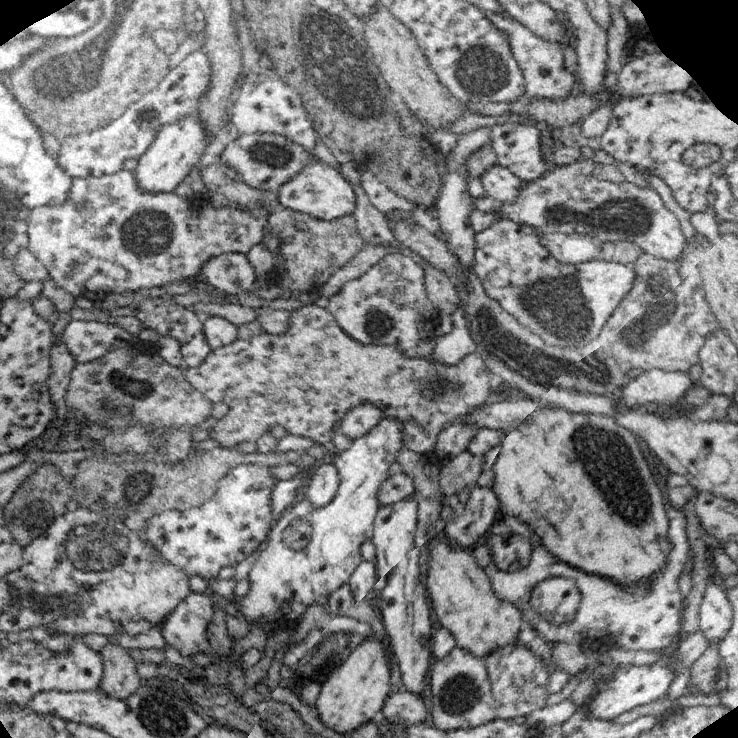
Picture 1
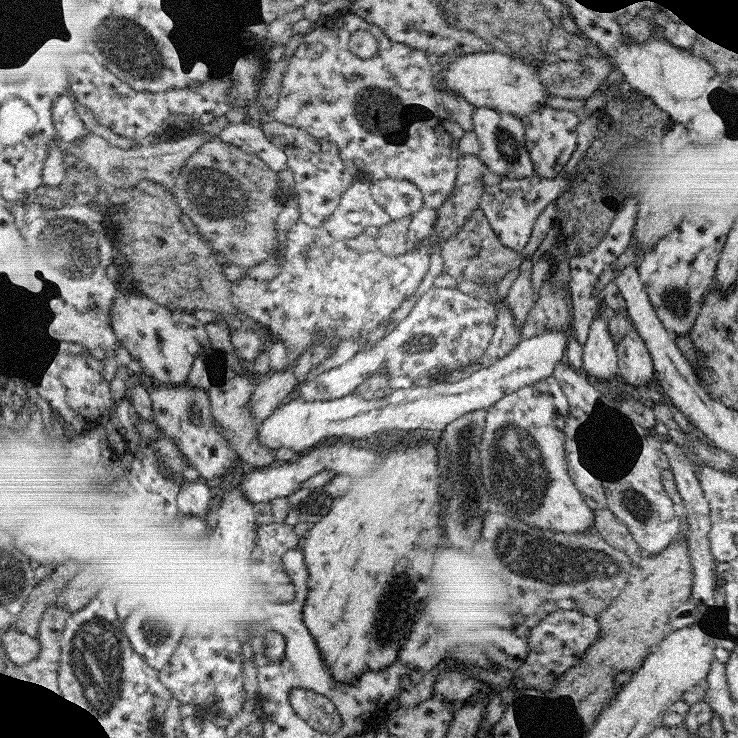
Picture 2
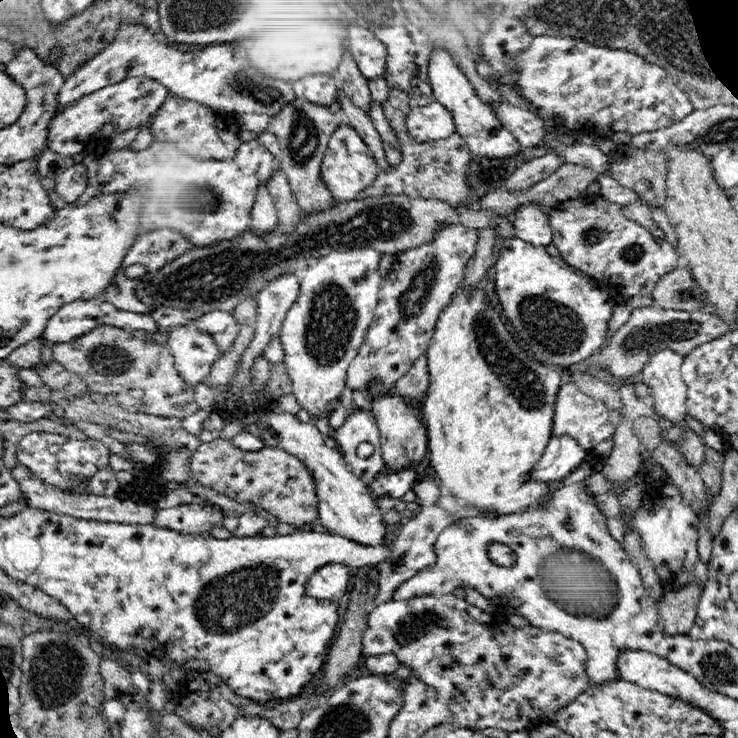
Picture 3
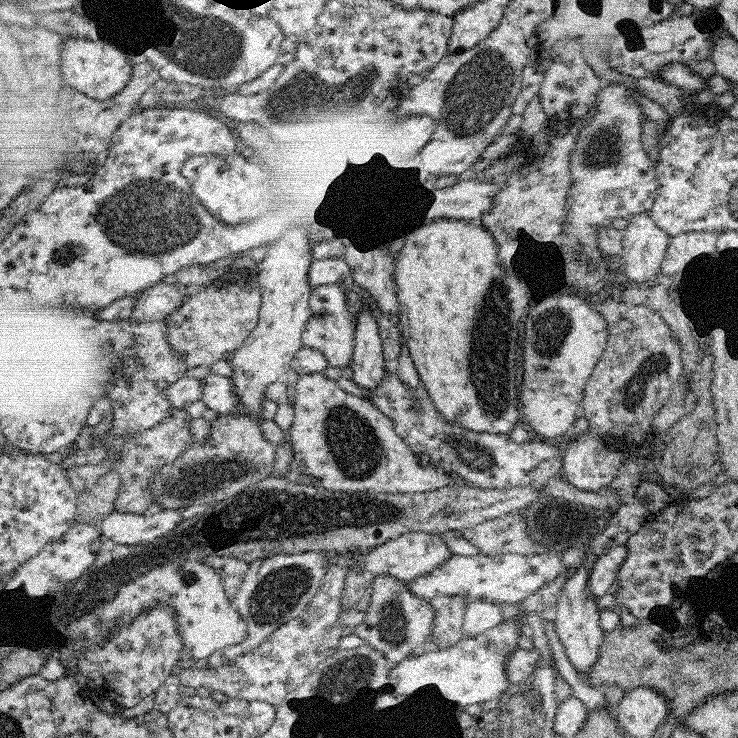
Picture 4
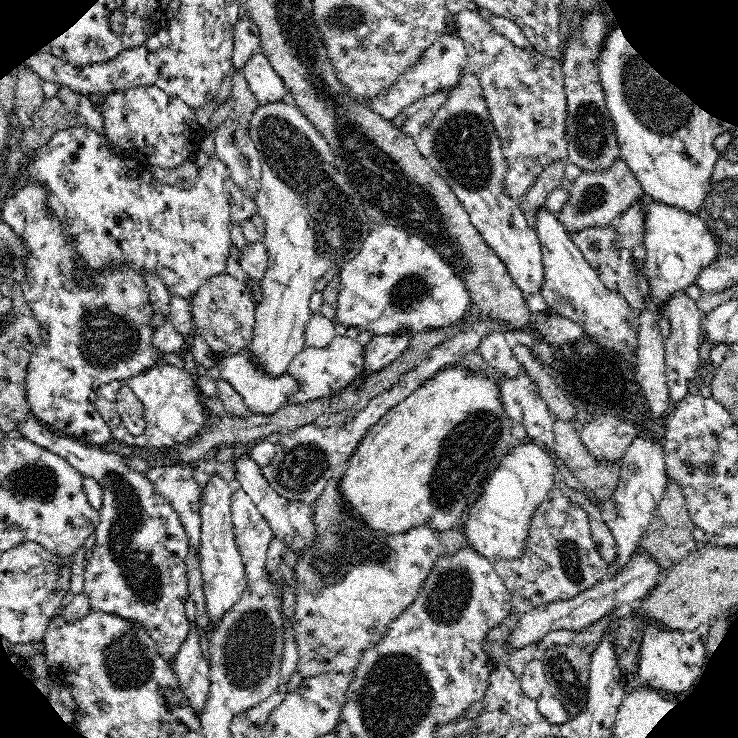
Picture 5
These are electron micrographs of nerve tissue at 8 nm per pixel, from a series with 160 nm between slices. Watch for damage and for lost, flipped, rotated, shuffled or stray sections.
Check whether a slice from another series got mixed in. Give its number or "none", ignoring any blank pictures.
none

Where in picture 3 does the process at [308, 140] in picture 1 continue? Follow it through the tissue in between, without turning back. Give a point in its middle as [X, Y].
[321, 88]

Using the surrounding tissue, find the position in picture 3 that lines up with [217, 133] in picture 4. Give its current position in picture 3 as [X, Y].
[319, 647]

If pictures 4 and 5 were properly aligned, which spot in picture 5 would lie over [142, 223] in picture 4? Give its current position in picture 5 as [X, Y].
[107, 330]

